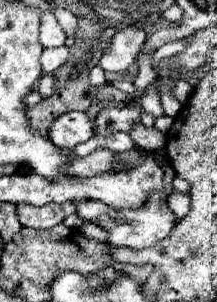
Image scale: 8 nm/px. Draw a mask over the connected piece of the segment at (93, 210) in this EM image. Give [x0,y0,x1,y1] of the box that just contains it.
[76,200,116,224]

